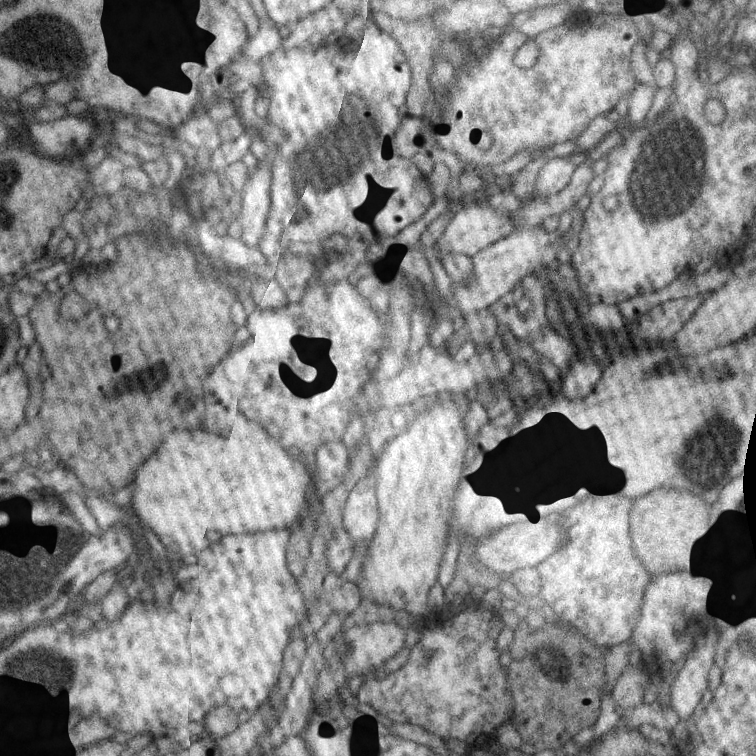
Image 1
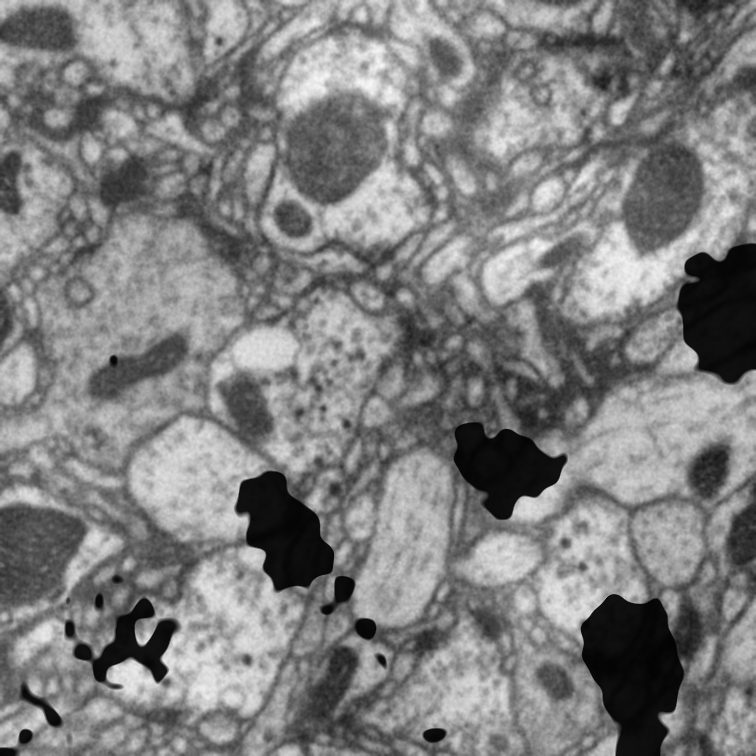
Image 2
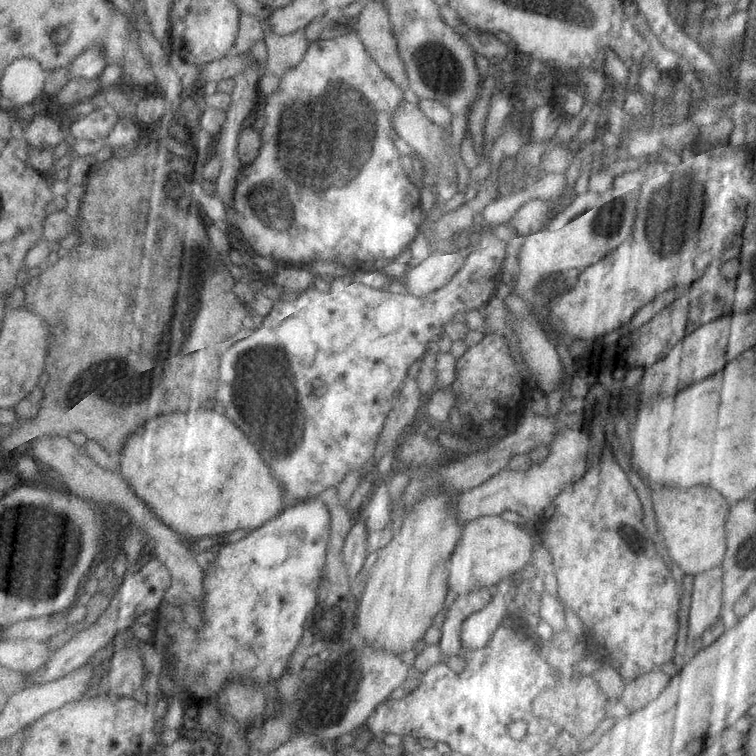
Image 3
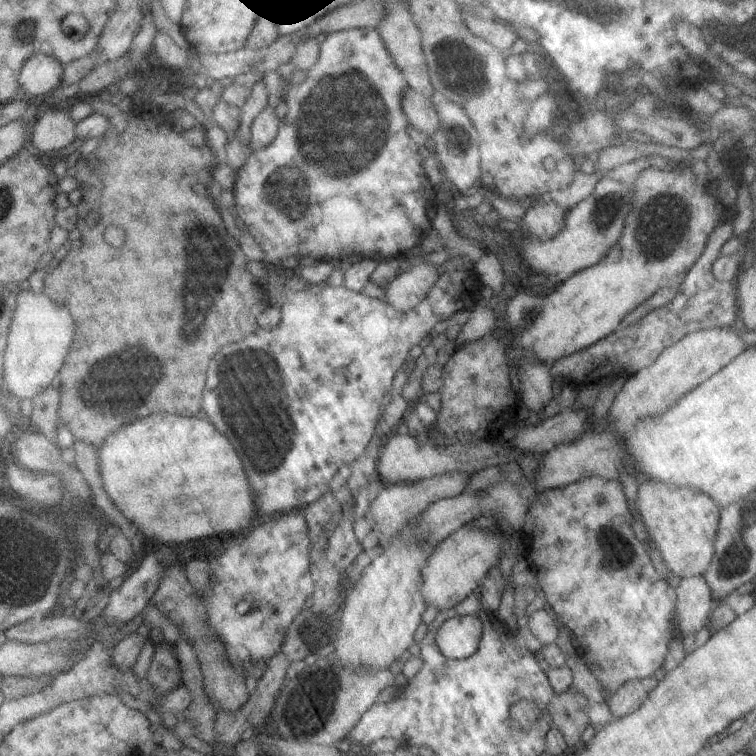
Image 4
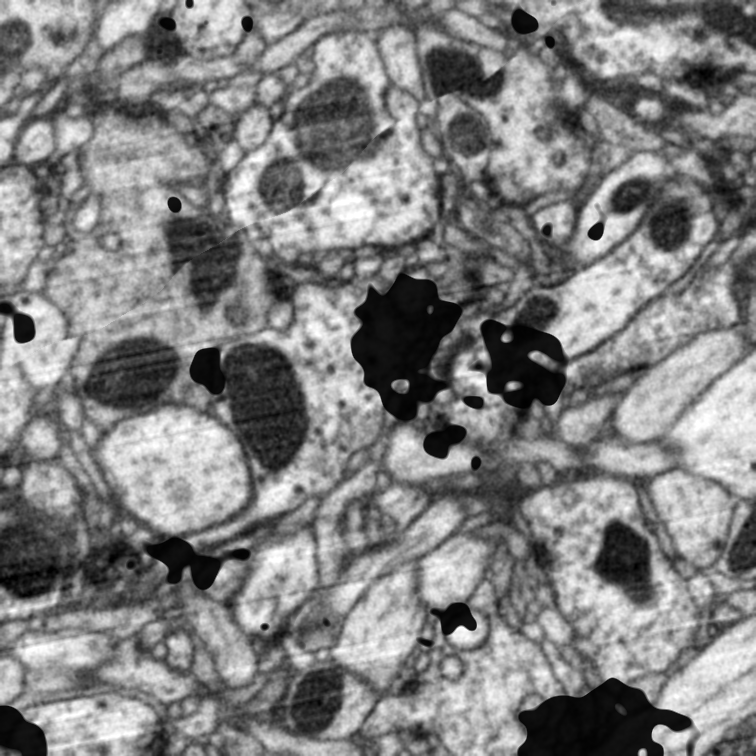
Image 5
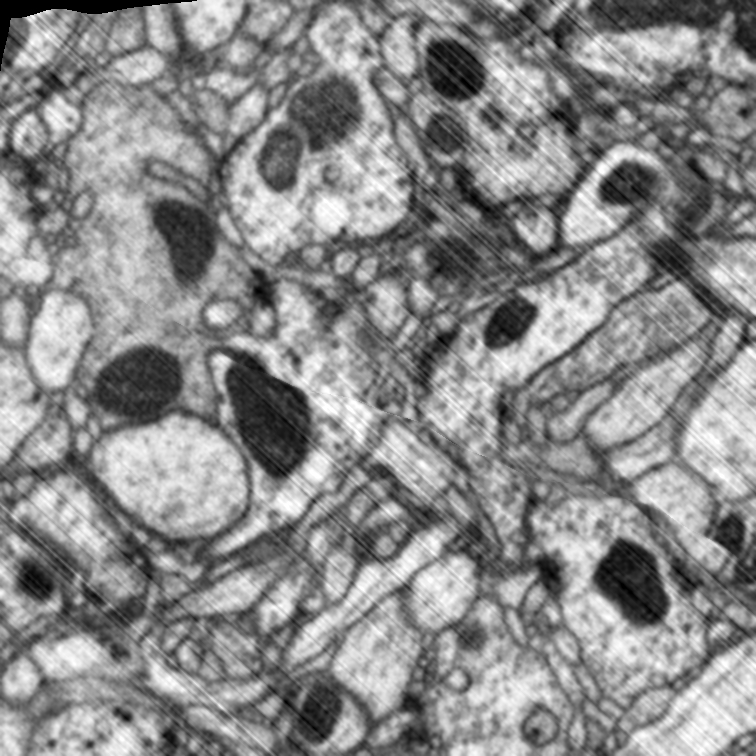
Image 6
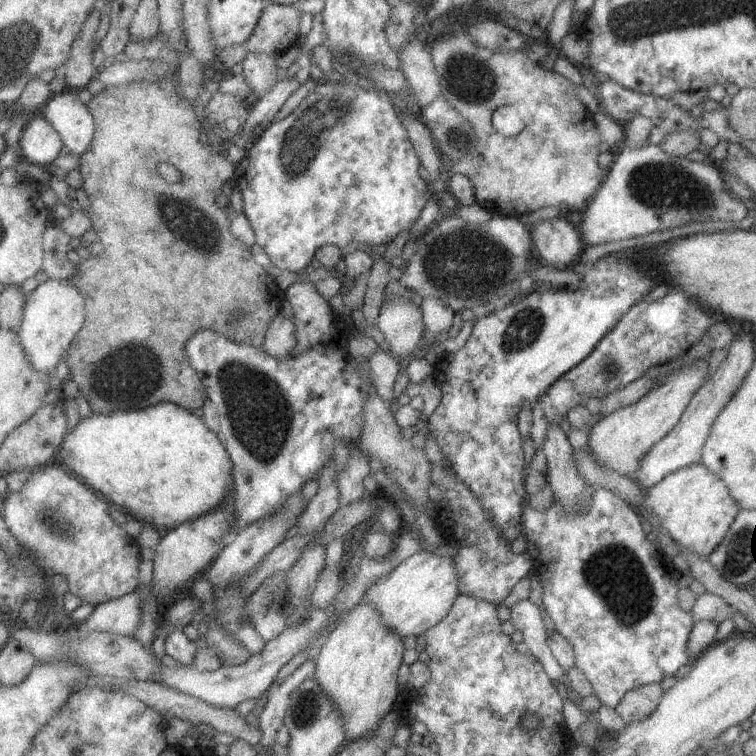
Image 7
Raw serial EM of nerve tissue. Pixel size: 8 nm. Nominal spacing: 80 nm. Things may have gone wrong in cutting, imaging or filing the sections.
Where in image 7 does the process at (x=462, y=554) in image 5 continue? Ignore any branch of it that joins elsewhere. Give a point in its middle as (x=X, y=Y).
(x=419, y=594)

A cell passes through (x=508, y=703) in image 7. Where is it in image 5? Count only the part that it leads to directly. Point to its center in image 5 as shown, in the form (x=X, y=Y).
(x=475, y=717)

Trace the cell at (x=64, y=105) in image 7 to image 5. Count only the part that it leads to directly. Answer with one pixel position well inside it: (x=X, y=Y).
(x=71, y=133)

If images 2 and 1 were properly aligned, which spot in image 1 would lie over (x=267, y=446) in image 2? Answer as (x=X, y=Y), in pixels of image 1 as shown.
(x=270, y=432)

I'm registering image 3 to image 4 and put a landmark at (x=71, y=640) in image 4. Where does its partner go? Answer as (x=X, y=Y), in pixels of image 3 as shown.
(x=86, y=634)

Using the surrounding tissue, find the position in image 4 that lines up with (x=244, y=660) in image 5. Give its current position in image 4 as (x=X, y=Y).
(x=235, y=665)

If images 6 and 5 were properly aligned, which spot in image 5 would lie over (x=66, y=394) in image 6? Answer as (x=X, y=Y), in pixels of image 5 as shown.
(x=61, y=383)

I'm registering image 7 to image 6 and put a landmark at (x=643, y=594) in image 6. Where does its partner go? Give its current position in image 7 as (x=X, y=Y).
(x=629, y=588)

